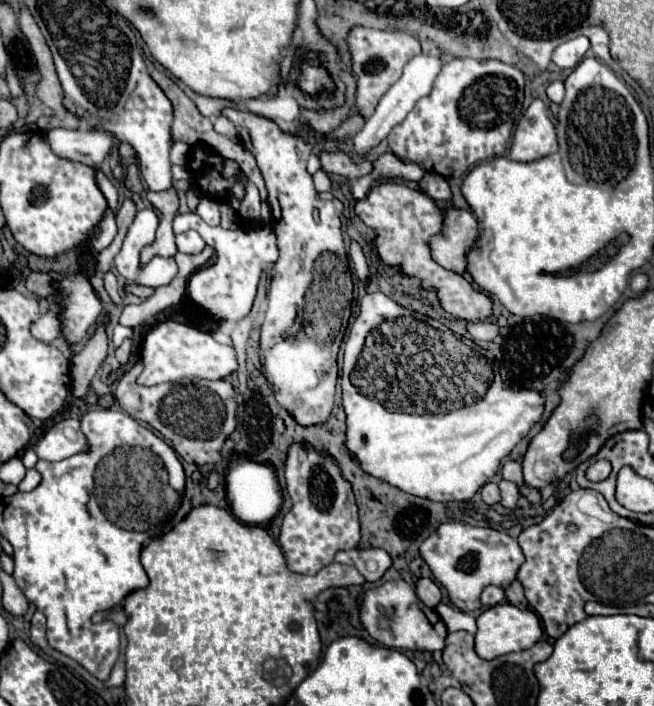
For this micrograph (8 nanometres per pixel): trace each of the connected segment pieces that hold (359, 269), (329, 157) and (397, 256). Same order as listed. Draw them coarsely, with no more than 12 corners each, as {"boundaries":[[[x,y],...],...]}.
{"boundaries":[[[351,241],[351,261],[357,279],[369,283],[369,265],[361,247]],[[323,153],[321,167],[355,181],[371,173],[369,161],[353,163],[347,153]],[[377,183],[355,213],[381,261],[435,291],[455,319],[483,321],[493,299],[431,257],[443,207]]]}

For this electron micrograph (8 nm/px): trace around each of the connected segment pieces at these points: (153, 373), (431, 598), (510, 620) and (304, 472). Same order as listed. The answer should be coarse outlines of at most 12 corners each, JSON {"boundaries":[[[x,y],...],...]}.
{"boundaries":[[[171,319],[141,345],[139,385],[237,371],[233,347]],[[427,577],[415,583],[415,593],[427,607],[441,603],[441,589]],[[499,603],[477,617],[475,651],[495,659],[543,637],[535,611]],[[287,451],[279,545],[315,575],[359,545],[359,507],[331,455]]]}

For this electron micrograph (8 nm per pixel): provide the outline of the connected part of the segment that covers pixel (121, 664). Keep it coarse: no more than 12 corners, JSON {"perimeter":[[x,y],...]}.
{"perimeter":[[119,657],[107,687],[121,687],[125,681],[125,657]]}

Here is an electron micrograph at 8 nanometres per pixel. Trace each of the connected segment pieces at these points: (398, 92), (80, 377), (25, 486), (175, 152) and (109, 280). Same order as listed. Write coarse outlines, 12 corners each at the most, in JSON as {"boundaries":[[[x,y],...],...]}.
{"boundaries":[[[417,55],[355,135],[365,157],[431,91],[437,57]],[[103,327],[71,361],[73,397],[87,395],[105,357]],[[27,469],[19,491],[33,491],[41,483],[37,469]],[[173,143],[171,163],[185,165],[191,147]],[[105,273],[105,289],[113,303],[121,305],[119,285],[115,275]]]}

